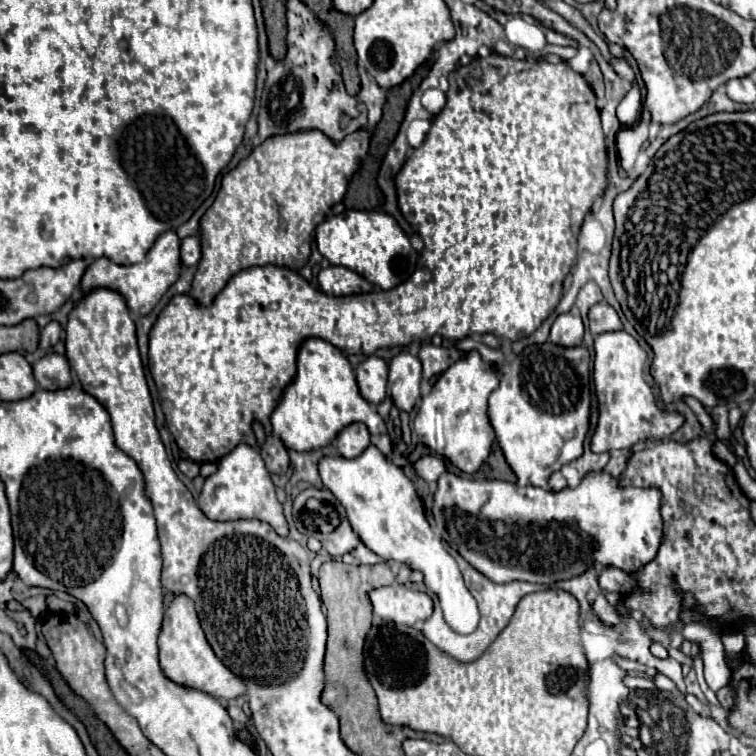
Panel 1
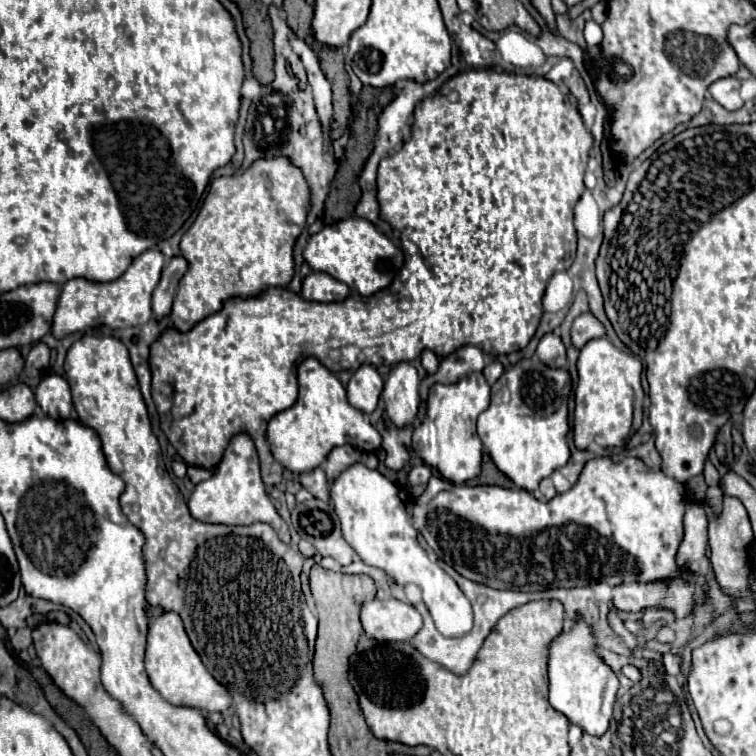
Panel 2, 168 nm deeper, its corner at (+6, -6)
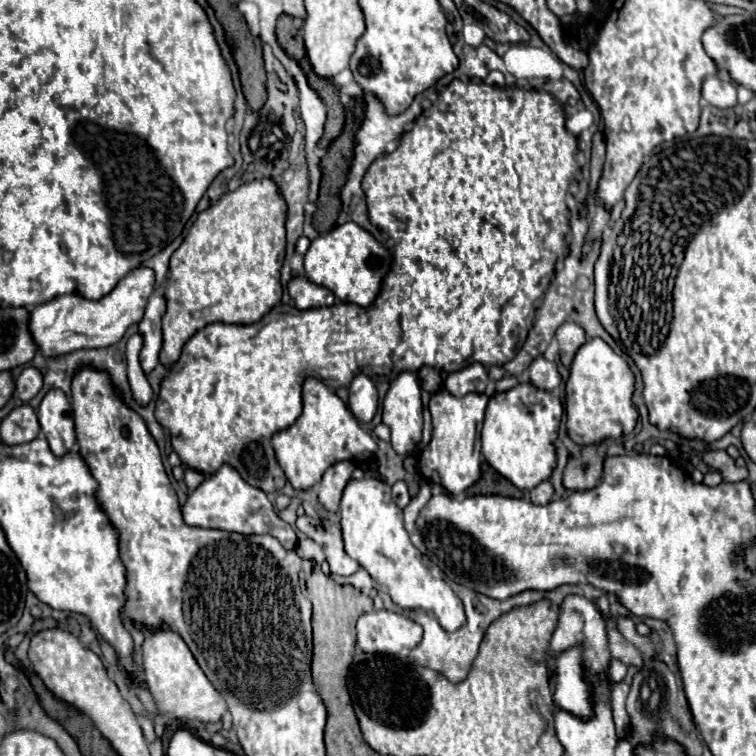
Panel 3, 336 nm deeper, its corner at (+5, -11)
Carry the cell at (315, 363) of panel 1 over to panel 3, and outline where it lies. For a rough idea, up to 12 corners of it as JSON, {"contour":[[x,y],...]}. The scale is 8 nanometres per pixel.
{"contour":[[320,381],[304,411],[272,437],[296,491],[338,461],[360,463],[376,441]]}

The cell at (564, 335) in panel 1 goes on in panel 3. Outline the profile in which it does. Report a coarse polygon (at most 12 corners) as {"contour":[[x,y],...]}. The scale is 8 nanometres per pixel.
{"contour":[[544,357],[530,363],[530,383],[554,391],[560,385],[556,363]]}

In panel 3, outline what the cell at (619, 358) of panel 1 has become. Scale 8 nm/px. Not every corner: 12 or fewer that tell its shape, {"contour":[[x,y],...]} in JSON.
{"contour":[[602,339],[574,355],[566,429],[576,445],[618,439],[634,375]]}

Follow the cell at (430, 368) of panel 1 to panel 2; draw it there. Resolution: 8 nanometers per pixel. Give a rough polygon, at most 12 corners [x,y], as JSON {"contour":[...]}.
{"contour":[[461,346],[442,358],[419,388],[427,400],[435,382],[453,384],[465,374],[483,370],[485,354]]}

